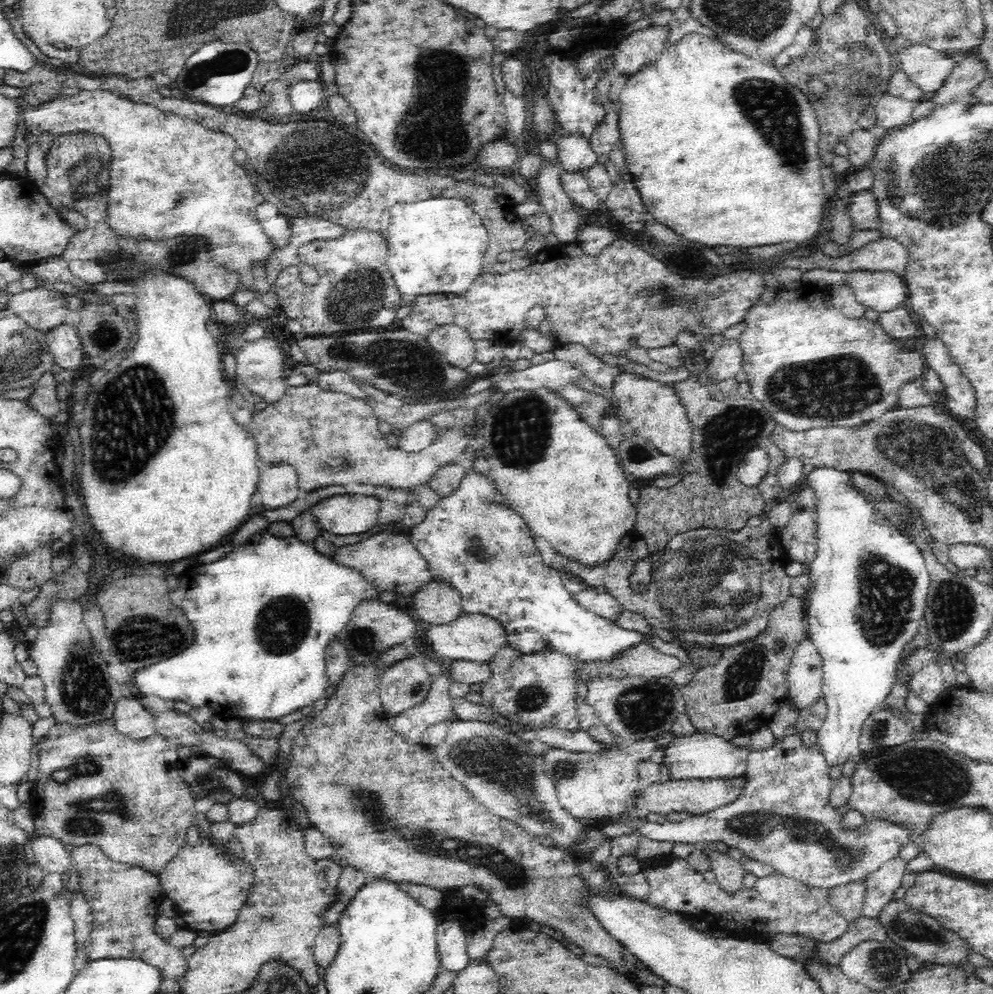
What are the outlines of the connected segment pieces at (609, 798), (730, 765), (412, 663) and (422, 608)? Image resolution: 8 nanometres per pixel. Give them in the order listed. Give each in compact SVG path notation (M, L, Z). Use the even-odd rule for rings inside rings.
M646 737L630 742L627 749L620 752L590 754L572 752L563 748L545 748L541 756L543 771L556 785L562 806L572 811L576 818L590 822L616 818L625 802L642 787L636 776L636 764L642 758L650 758L657 747L656 737Z
M762 725L752 732L749 744L746 744L746 746L736 746L730 739L710 731L674 735L674 738L671 738L670 742L664 746L665 758L663 764L670 771L669 778L675 781L699 780L703 782L715 779L732 779L744 776L750 754L762 750L773 742L769 725Z
M412 656L392 667L385 668L379 682L380 697L385 714L396 716L413 704L418 704L427 696L428 688L430 688L430 674L423 669L418 657Z
M432 577L420 584L411 594L412 611L424 622L442 624L452 622L462 611L462 595L452 582Z

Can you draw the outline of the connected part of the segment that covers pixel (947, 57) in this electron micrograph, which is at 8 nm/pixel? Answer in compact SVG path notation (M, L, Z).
M912 43L906 46L892 45L896 47L897 58L900 58L900 71L906 74L908 81L921 89L925 96L935 94L950 77L955 64L950 53L936 50L926 43Z

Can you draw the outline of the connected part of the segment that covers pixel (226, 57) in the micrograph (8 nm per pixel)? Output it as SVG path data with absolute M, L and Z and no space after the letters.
M234 39L230 42L216 40L216 42L202 44L198 50L194 50L186 58L178 79L173 83L175 93L191 102L220 108L234 106L251 86L256 67L258 67L258 51L248 44L236 42Z

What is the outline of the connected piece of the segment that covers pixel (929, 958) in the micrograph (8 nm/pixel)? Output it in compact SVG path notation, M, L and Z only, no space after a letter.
M893 899L878 918L888 929L888 935L893 942L906 949L909 955L916 957L920 962L944 966L964 966L970 962L974 945L960 933L942 925L938 919L910 908L903 899Z

